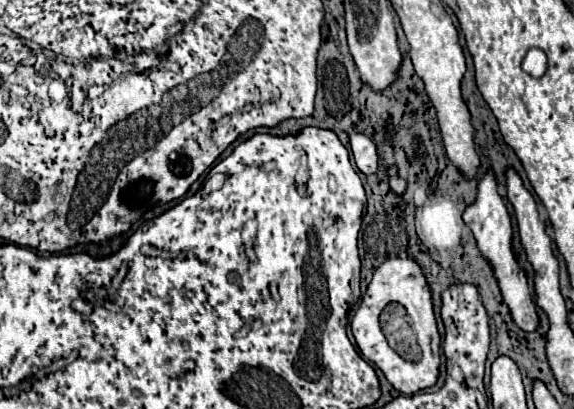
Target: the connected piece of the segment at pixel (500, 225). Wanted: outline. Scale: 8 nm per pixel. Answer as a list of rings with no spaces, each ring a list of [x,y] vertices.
[[[487,170],[479,182],[477,182],[477,196],[475,196],[475,202],[471,206],[467,206],[467,210],[463,212],[463,220],[465,224],[471,228],[475,240],[477,240],[477,246],[481,250],[481,254],[491,262],[493,270],[495,270],[495,276],[499,280],[499,288],[501,288],[501,294],[503,294],[503,300],[505,304],[509,306],[511,310],[511,316],[515,320],[515,324],[527,332],[535,330],[537,328],[537,314],[535,314],[535,306],[531,302],[531,296],[529,296],[529,288],[527,288],[527,276],[525,272],[519,268],[519,262],[513,254],[513,248],[511,248],[511,234],[513,234],[513,228],[511,228],[511,218],[509,218],[509,212],[507,212],[507,206],[503,202],[503,198],[499,196],[497,192],[497,182],[495,182],[495,176],[491,170]]]

